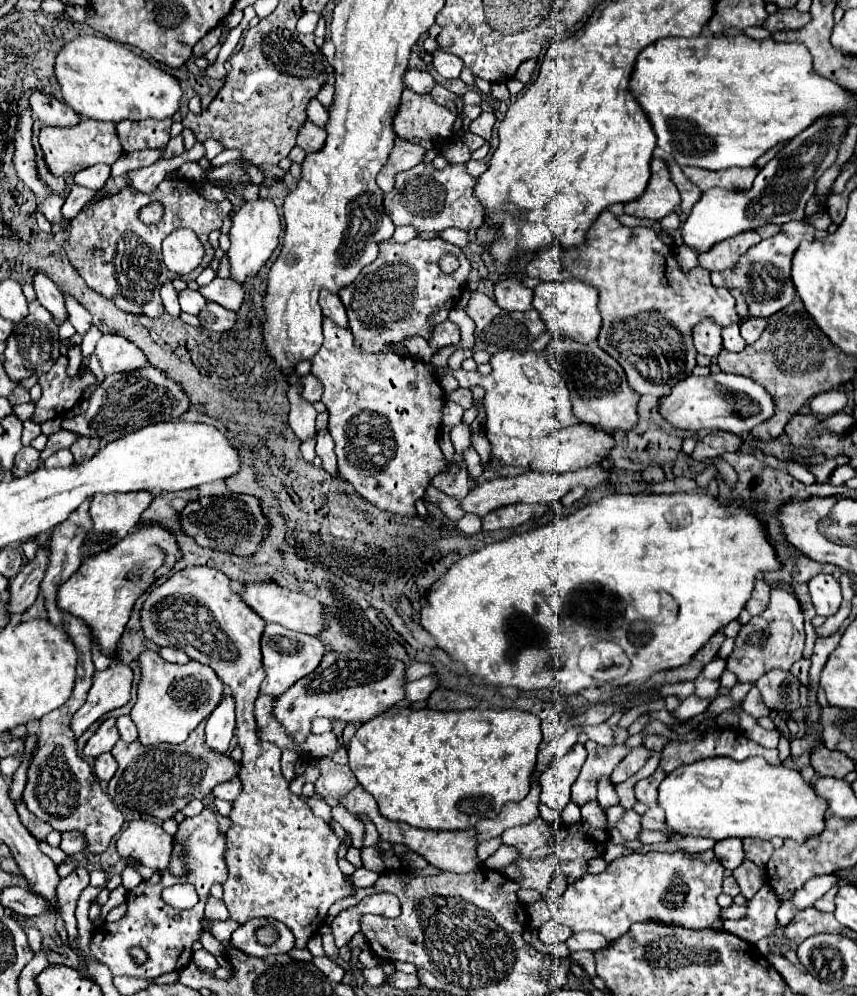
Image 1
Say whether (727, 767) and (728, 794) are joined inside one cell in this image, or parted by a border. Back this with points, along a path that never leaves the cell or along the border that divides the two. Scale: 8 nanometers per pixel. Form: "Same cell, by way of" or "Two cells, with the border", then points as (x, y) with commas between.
Same cell, by way of (732, 780)

